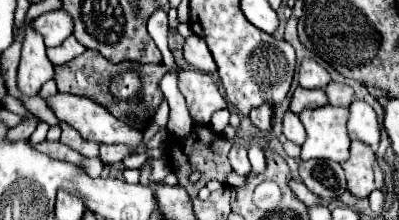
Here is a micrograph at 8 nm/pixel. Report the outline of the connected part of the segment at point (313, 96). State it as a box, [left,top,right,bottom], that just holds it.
[290,87,328,113]

